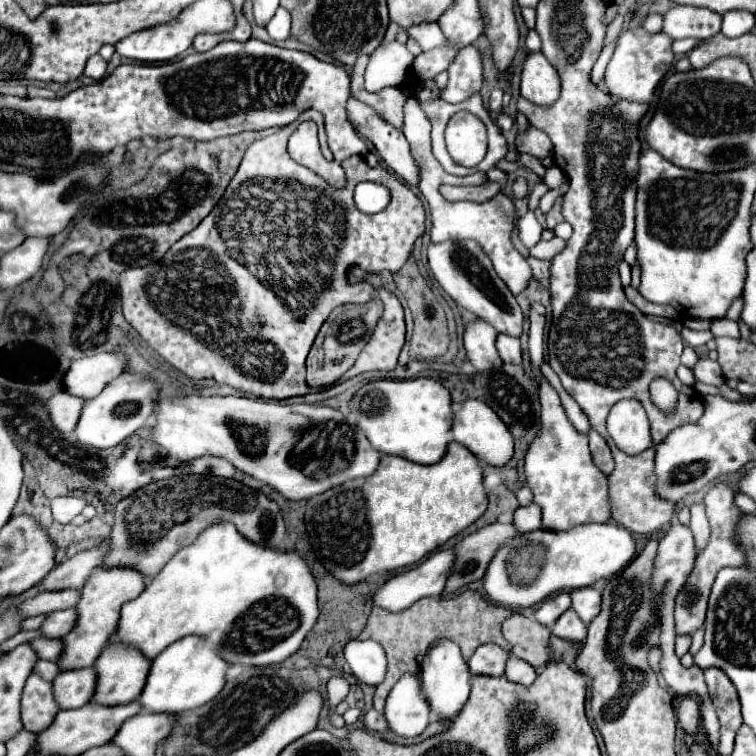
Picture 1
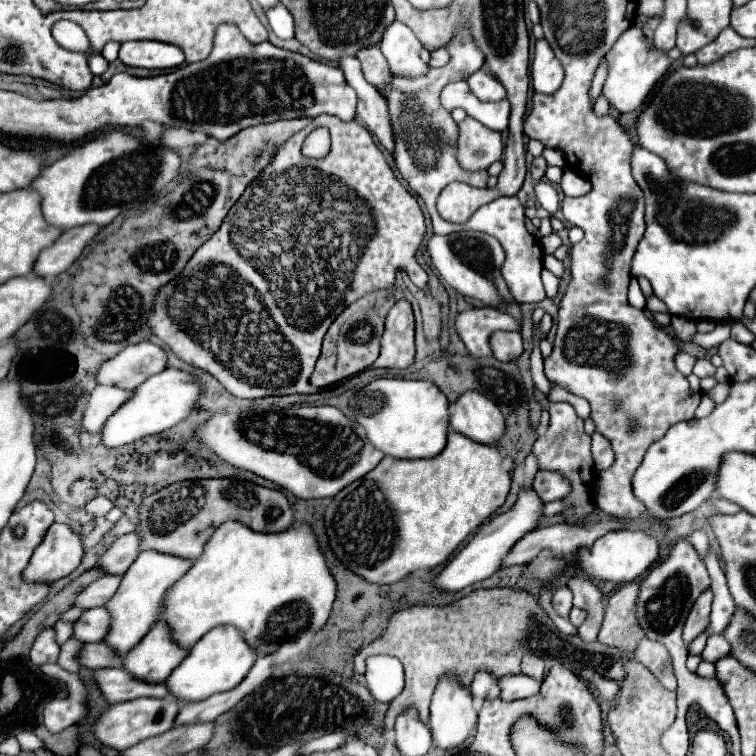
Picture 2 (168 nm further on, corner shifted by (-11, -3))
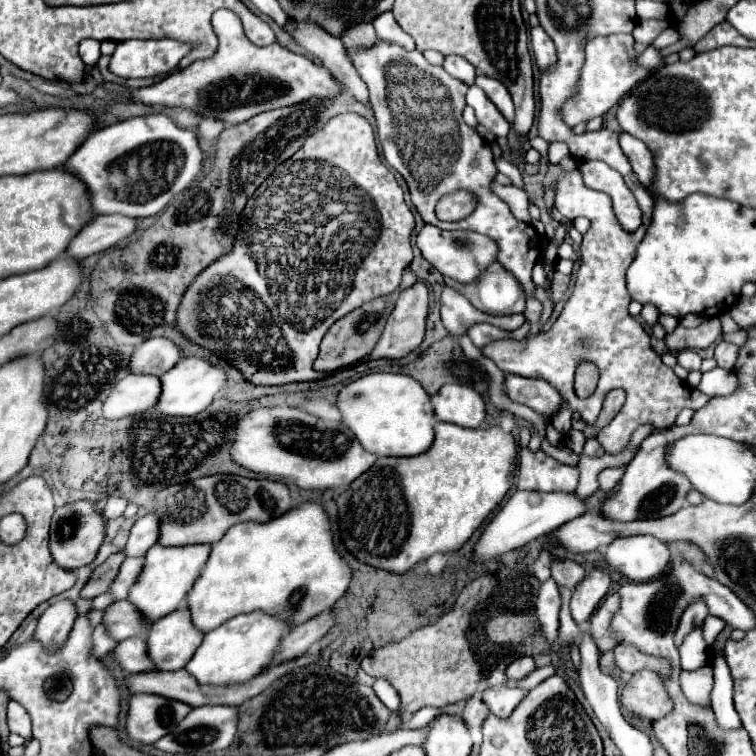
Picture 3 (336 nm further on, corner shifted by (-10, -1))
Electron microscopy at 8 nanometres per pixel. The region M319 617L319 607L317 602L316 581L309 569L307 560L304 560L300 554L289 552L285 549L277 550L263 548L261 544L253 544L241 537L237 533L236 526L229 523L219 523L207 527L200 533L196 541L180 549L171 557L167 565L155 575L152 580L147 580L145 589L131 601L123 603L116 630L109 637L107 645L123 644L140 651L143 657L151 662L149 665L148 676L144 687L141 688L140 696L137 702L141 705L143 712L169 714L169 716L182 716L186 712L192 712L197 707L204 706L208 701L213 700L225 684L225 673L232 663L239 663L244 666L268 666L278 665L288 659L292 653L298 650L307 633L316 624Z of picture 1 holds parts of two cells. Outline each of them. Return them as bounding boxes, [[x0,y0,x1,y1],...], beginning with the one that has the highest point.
[[107,522,318,667],[137,636,226,716]]

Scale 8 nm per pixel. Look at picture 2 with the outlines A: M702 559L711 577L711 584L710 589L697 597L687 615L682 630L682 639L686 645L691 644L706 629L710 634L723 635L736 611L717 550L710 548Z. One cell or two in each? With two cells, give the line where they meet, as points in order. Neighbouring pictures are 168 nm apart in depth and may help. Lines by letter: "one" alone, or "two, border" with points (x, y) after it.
A: two, border (710, 588), (713, 595), (708, 628)

